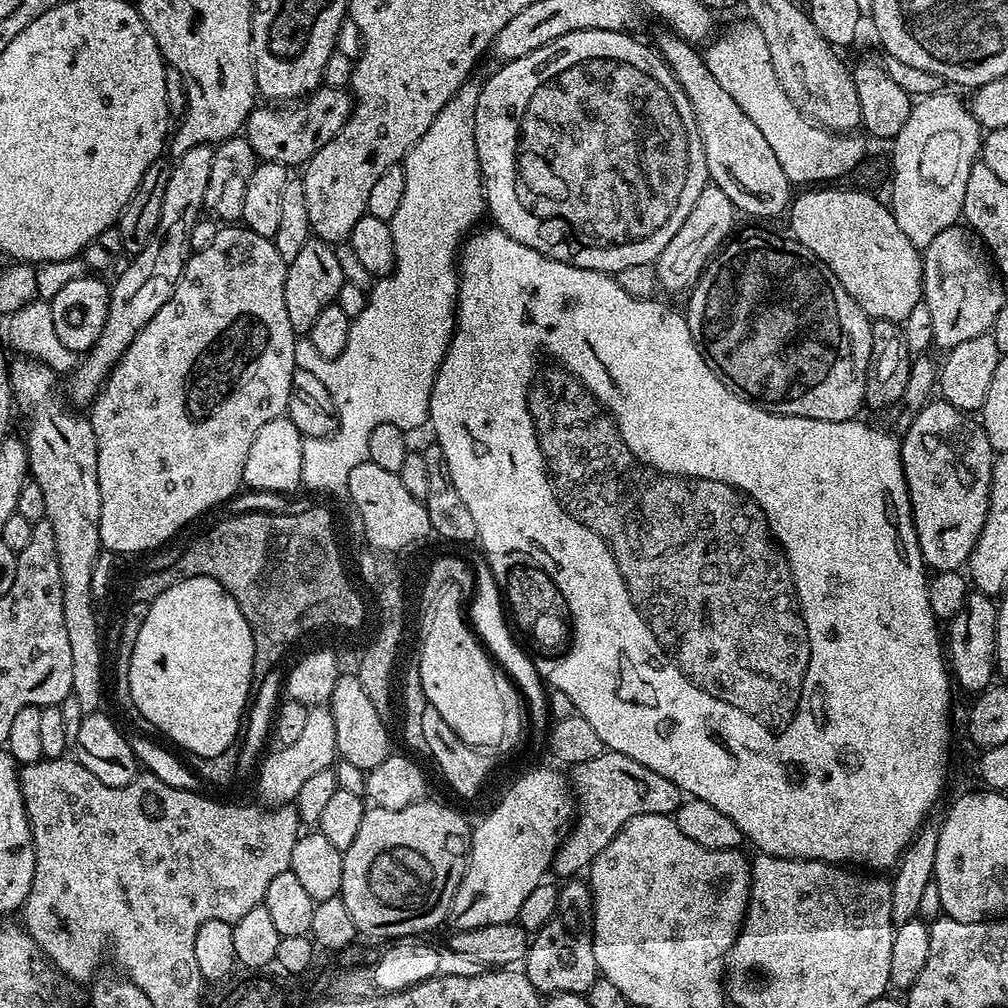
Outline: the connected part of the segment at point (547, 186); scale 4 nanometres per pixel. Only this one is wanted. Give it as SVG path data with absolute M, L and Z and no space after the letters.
M578 30L570 34L562 34L562 38L550 42L530 54L526 54L526 58L518 58L517 60L501 63L499 65L500 69L492 77L489 75L485 79L484 89L478 98L478 110L476 111L476 145L478 146L480 176L484 179L484 203L486 205L487 215L489 217L492 215L491 223L499 228L501 232L506 233L510 238L514 238L514 242L522 242L522 246L530 246L530 250L538 250L552 260L566 262L570 266L578 266L582 270L598 270L599 272L609 274L619 274L622 270L626 270L626 266L642 266L643 264L651 264L656 261L662 254L662 250L666 250L670 238L674 238L674 234L678 234L678 230L686 222L686 214L690 214L694 202L698 202L698 194L702 194L704 185L709 183L708 167L704 161L702 142L696 129L692 107L686 98L686 94L682 90L682 86L678 86L674 74L668 69L668 63L665 62L659 51L655 47L649 46L647 48L646 45L639 44L632 36L635 35L629 34L628 32L611 32L610 30Z

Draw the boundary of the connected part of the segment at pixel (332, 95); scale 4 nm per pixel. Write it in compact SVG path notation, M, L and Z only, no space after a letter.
M321 86L306 98L295 102L253 108L242 132L261 161L303 166L315 152L326 146L326 142L330 142L330 138L338 134L338 130L342 130L350 118L353 103L351 91Z

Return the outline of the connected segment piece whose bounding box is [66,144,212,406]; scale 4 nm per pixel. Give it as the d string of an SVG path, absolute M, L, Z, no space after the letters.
M200 144L175 157L170 170L170 182L166 182L166 198L162 198L162 218L158 218L158 226L150 242L146 242L144 249L127 261L128 265L123 265L124 273L117 278L116 285L111 285L106 326L102 326L102 334L95 346L70 373L72 381L68 388L66 384L66 392L73 405L91 405L130 342L134 342L142 326L146 326L146 322L150 322L150 318L154 318L154 314L158 314L158 310L162 310L162 306L170 298L184 269L184 261L190 255L188 235L195 230L200 212L205 211L206 182L210 182L211 161L212 148L207 144Z

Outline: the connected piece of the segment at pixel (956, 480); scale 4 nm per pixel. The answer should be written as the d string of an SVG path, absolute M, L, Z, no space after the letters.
M932 398L914 418L910 428L903 432L900 457L912 507L912 521L925 565L933 573L963 569L978 542L978 534L982 532L990 496L994 449L990 446L990 438L984 433L983 423L969 413L958 411L942 398Z

